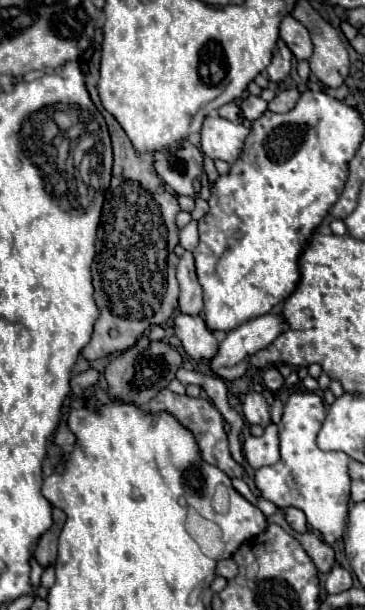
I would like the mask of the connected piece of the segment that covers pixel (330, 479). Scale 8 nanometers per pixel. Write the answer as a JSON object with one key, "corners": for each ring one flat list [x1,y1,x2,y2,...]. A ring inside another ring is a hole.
{"corners":[[293,393,285,407,279,423,279,447,281,459,275,465,261,467,255,471,255,485,261,497,269,499,277,507,297,507,305,513,307,523,313,531,319,531,325,543,335,543,347,521,349,503,349,457,341,451,321,451,315,443,317,433,325,419,325,403,317,393]]}

